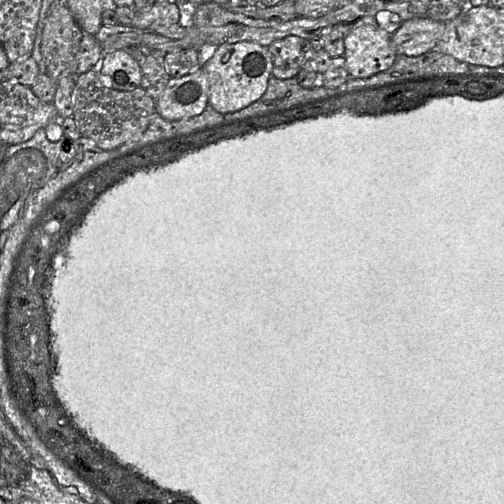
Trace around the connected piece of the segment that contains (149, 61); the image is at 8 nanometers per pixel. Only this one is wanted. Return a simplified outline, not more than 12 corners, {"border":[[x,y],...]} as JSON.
{"border":[[162,51],[143,62],[141,86],[157,99],[171,79]]}

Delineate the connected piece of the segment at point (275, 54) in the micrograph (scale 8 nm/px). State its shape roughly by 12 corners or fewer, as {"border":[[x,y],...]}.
{"border":[[287,36],[269,46],[272,76],[296,77],[308,59],[308,41]]}

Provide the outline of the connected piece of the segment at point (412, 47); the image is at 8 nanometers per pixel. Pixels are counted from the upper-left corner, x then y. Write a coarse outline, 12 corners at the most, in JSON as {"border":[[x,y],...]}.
{"border":[[412,18],[391,35],[397,55],[436,48],[445,23]]}

